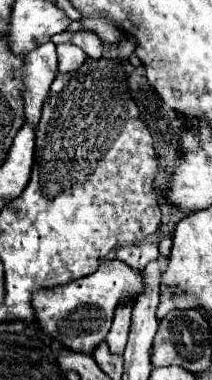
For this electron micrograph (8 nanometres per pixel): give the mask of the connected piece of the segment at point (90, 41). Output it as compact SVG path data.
M79 30L79 32L61 32L61 34L55 34L51 38L53 44L61 44L61 42L71 42L79 48L85 50L87 56L91 58L99 58L101 52L103 52L103 44L101 40L93 34L93 32L85 32L85 30Z

